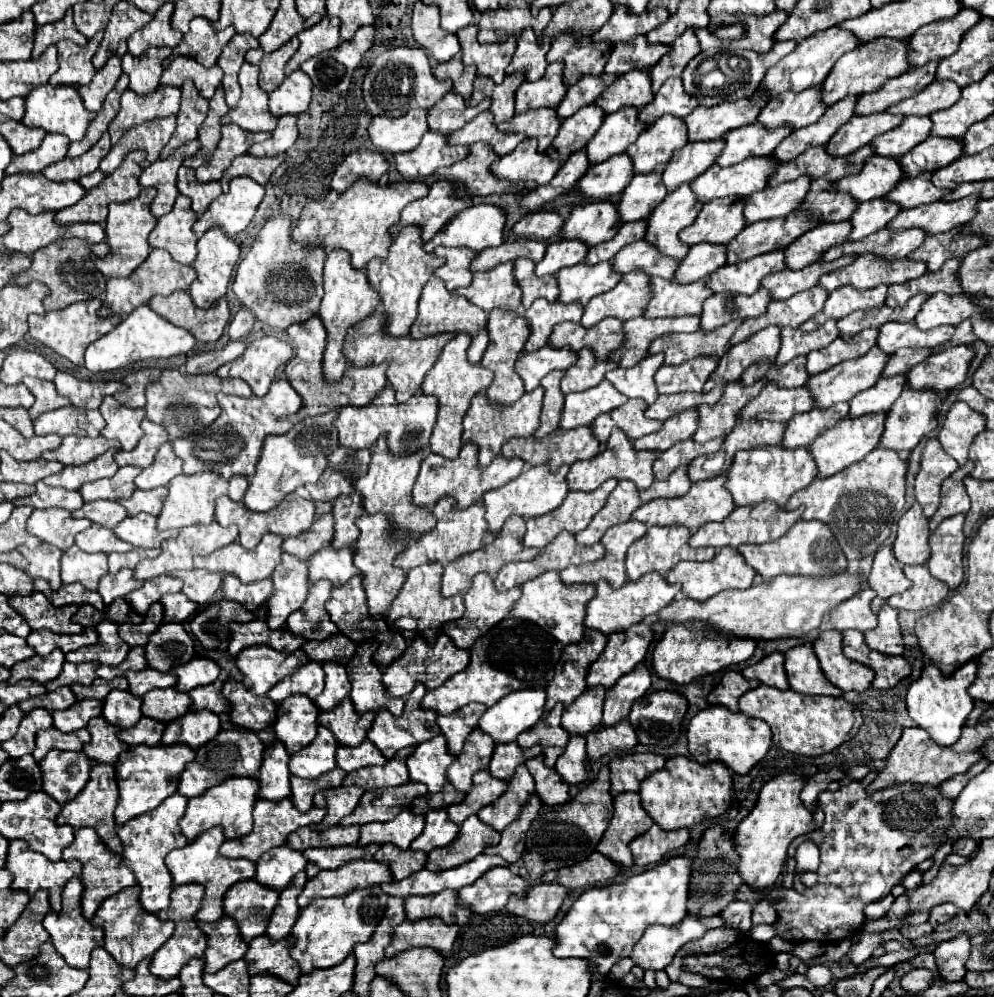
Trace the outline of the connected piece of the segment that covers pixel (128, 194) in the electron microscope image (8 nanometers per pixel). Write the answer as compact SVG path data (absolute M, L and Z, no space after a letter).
M134 151L130 155L124 157L122 165L112 173L112 175L106 175L104 181L90 189L78 203L74 203L74 207L68 207L68 209L62 209L62 211L56 211L56 217L54 221L58 225L70 225L70 223L104 223L106 221L106 215L108 215L108 203L112 201L130 201L130 199L136 199L140 195L140 185L138 185L138 177L142 173L140 169L140 161L144 161L146 153L144 151Z

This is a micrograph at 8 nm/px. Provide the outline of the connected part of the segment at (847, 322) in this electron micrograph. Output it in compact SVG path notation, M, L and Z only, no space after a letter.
M856 311L856 313L840 319L840 321L838 321L840 337L842 337L842 339L852 339L852 337L862 329L862 317L864 317L864 313L862 313L862 311Z

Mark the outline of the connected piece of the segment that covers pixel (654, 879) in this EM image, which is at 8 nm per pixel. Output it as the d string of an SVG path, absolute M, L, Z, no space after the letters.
M672 857L654 869L616 883L610 887L592 887L584 891L556 927L554 955L560 959L578 957L596 963L602 975L610 971L614 963L632 955L634 945L642 937L644 929L652 923L676 925L684 919L688 899L690 859Z

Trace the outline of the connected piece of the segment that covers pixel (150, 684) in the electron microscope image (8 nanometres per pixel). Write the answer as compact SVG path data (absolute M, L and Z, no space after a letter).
M146 667L142 671L126 671L126 679L128 679L128 691L138 697L148 693L150 689L158 689L158 687L166 689L166 687L174 687L174 683L176 683L176 675L158 673L150 667Z

